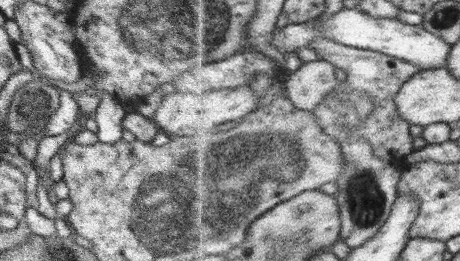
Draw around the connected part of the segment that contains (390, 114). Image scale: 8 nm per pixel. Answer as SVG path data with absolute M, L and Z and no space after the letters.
M327 38L313 43L309 48L343 69L347 76L345 81L340 80L341 84L333 90L334 94L314 110L327 134L340 142L352 135L362 135L374 146L374 153L388 162L416 151L411 134L412 124L402 116L396 100L403 85L425 68L390 54L345 46Z

